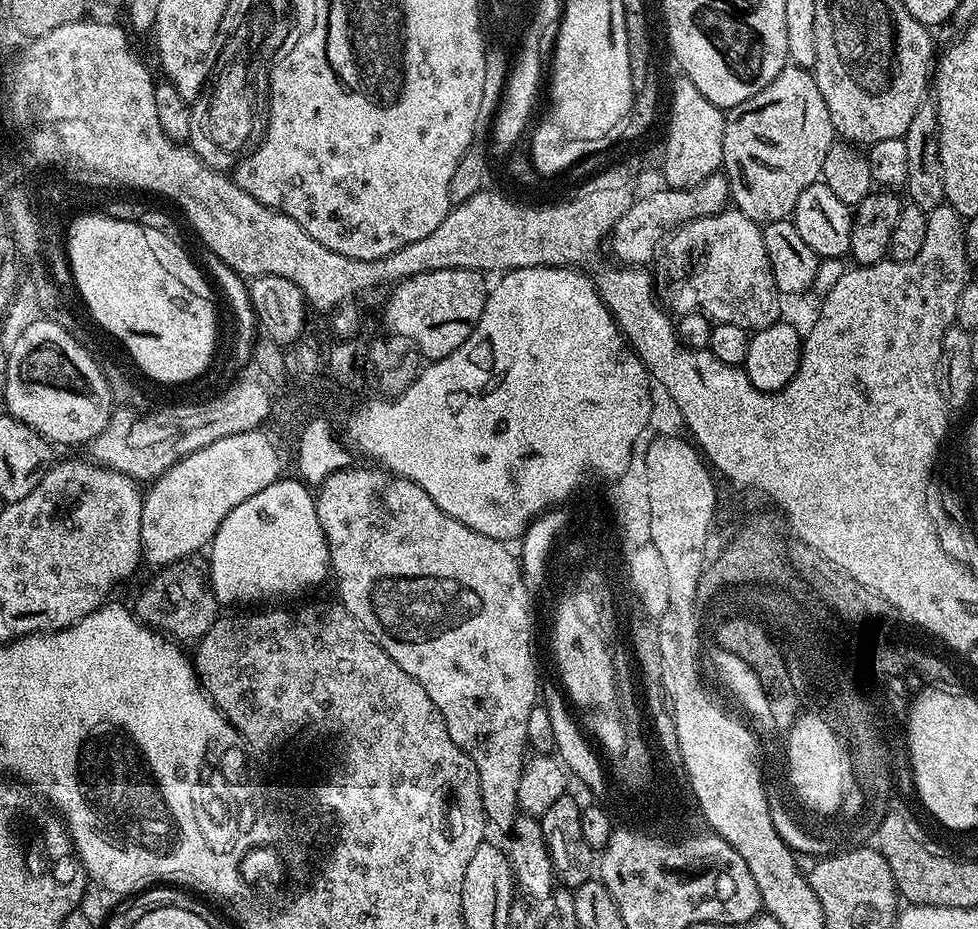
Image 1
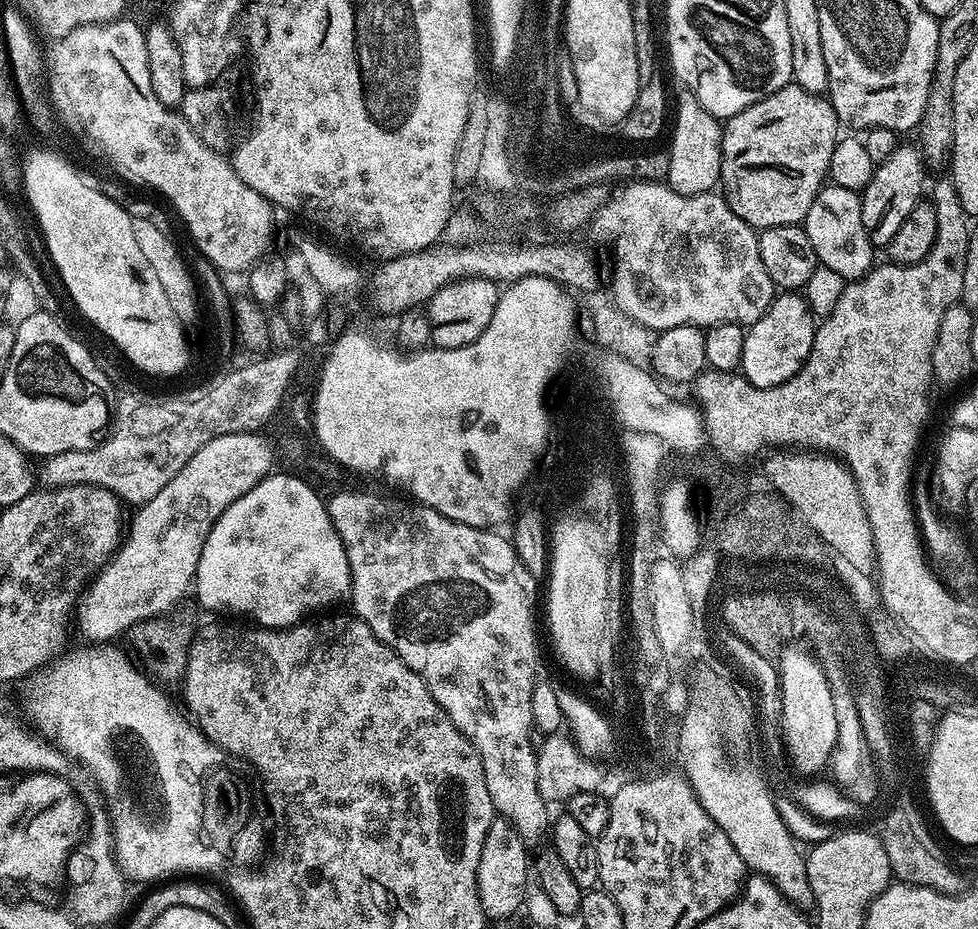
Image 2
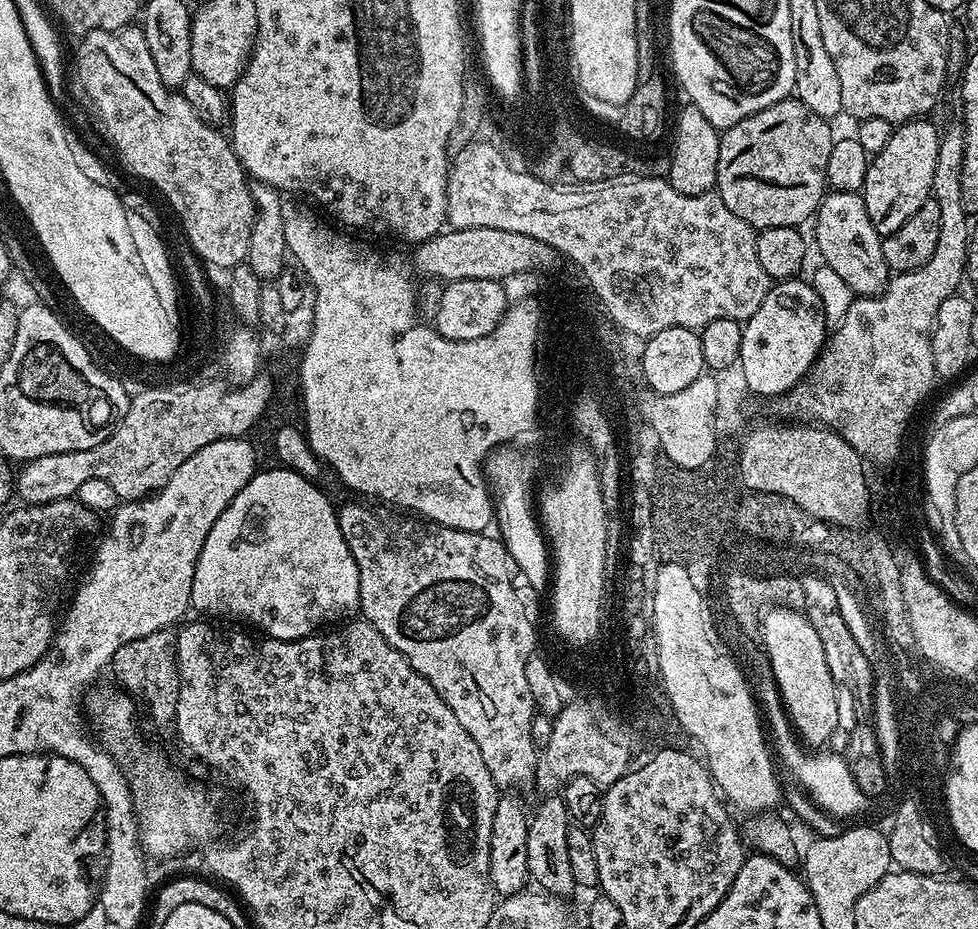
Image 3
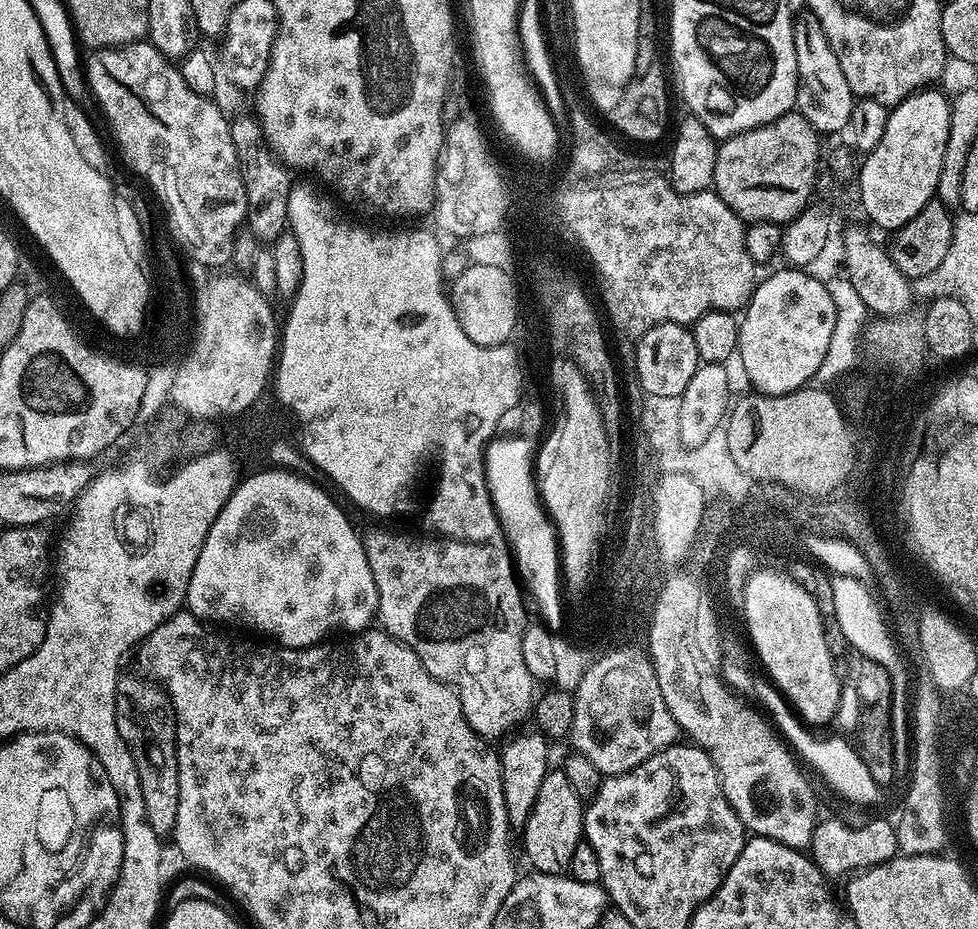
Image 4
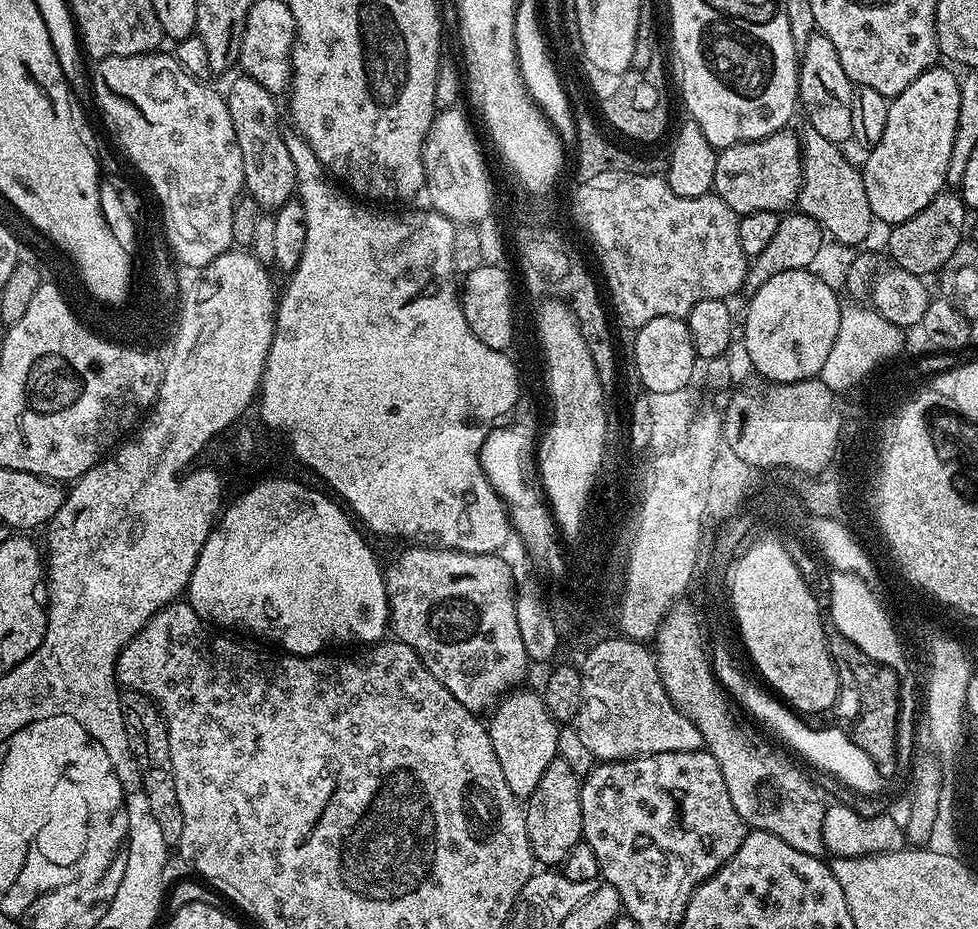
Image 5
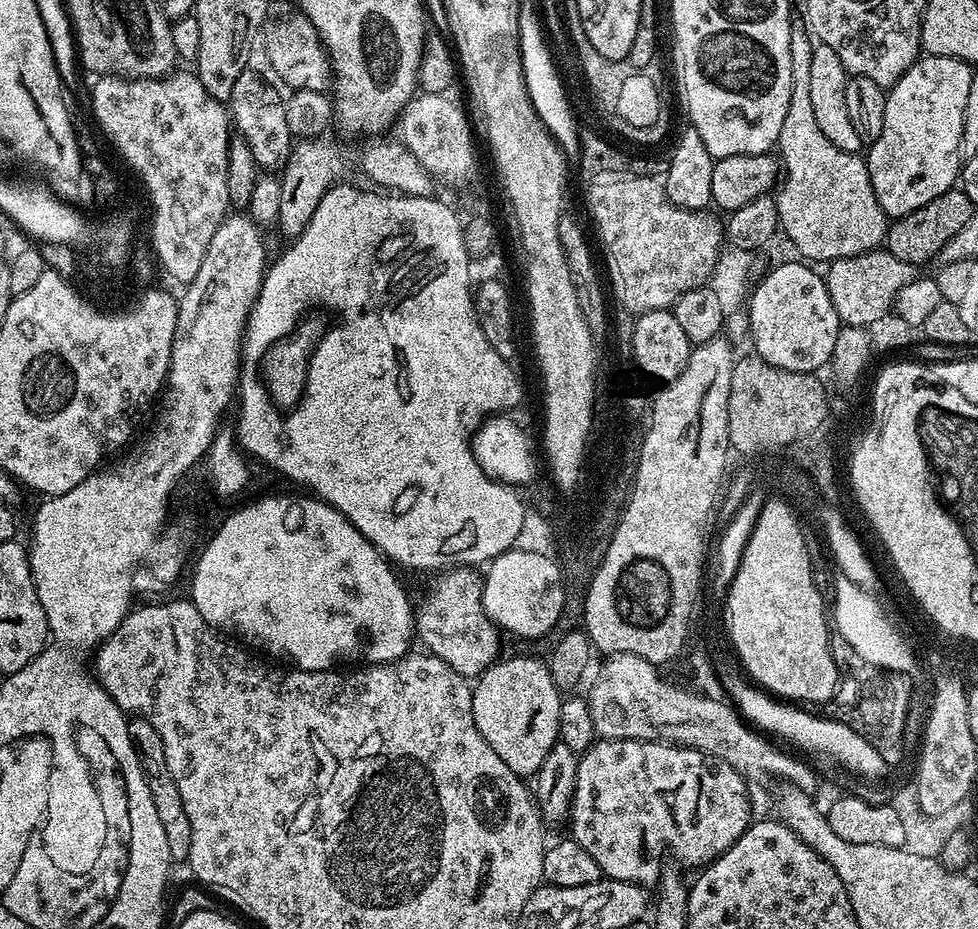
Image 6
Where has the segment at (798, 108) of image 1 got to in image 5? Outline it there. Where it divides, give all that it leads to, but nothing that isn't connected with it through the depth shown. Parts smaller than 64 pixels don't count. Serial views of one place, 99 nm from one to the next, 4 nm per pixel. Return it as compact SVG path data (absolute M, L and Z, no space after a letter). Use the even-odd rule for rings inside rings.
M781 130L761 140L735 144L716 157L712 183L715 195L739 217L755 212L787 213L799 201L801 186L800 138L795 131Z

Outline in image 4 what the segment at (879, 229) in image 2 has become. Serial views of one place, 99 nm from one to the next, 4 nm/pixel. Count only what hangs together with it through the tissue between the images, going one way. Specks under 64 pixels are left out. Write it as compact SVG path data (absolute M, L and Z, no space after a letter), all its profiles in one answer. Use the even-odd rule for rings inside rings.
M936 90L915 92L889 111L886 131L882 133L878 146L867 152L859 165L860 204L865 214L880 228L900 228L936 196L938 174L942 174L942 157L946 154L946 138L950 138L952 105L947 95L944 97L942 93L932 91Z

